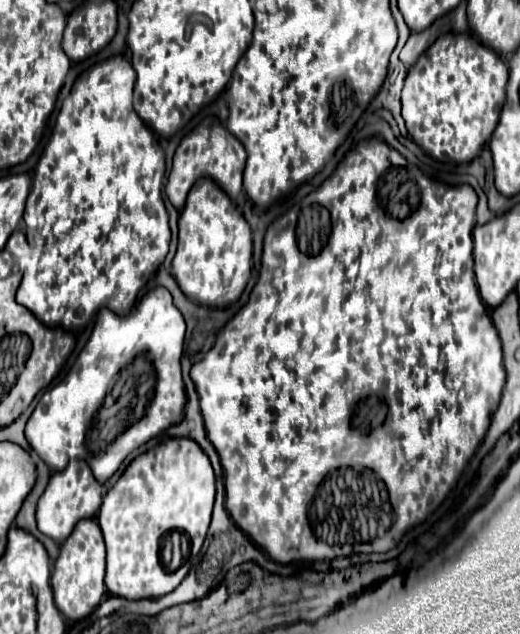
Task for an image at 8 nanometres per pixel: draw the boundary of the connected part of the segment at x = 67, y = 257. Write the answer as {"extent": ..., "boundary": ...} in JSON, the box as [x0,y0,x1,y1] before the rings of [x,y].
{"extent":[17,55,171,331],"boundary":[[[121,55],[111,57],[111,59],[95,65],[93,69],[83,73],[81,77],[77,77],[69,97],[61,105],[53,135],[51,135],[51,139],[49,139],[49,143],[47,143],[47,147],[45,147],[45,151],[43,151],[43,155],[41,155],[37,167],[35,167],[33,187],[31,187],[29,197],[27,197],[27,207],[25,207],[23,214],[23,221],[27,227],[17,229],[26,236],[29,251],[31,251],[25,263],[29,267],[25,269],[23,281],[21,281],[19,291],[17,291],[17,303],[27,307],[47,327],[63,327],[67,331],[85,327],[89,323],[89,319],[101,307],[107,307],[117,315],[127,315],[131,311],[135,299],[137,299],[139,289],[159,269],[159,265],[165,261],[165,257],[169,253],[171,229],[169,229],[169,215],[165,211],[163,197],[161,197],[165,177],[165,153],[161,149],[161,145],[157,143],[155,135],[151,133],[151,129],[147,129],[147,125],[143,125],[143,121],[139,121],[139,115],[133,109],[133,103],[131,103],[133,85],[135,85],[135,69],[131,67],[131,61],[127,61]]]}

